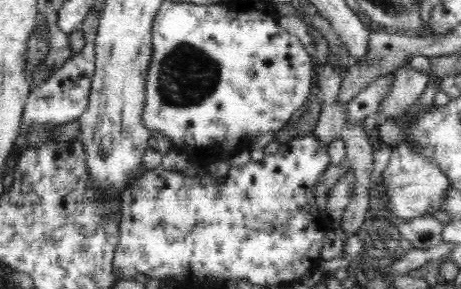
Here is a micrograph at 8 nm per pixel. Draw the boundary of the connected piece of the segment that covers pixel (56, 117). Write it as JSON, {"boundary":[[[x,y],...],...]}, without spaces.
{"boundary":[[[85,42],[81,52],[77,56],[72,56],[60,69],[52,73],[47,82],[32,87],[32,91],[29,92],[29,96],[25,100],[24,120],[20,130],[21,140],[17,140],[19,146],[25,144],[28,132],[35,125],[67,123],[73,126],[76,123],[88,105],[90,84],[95,67],[96,51],[94,50],[94,43]]]}

